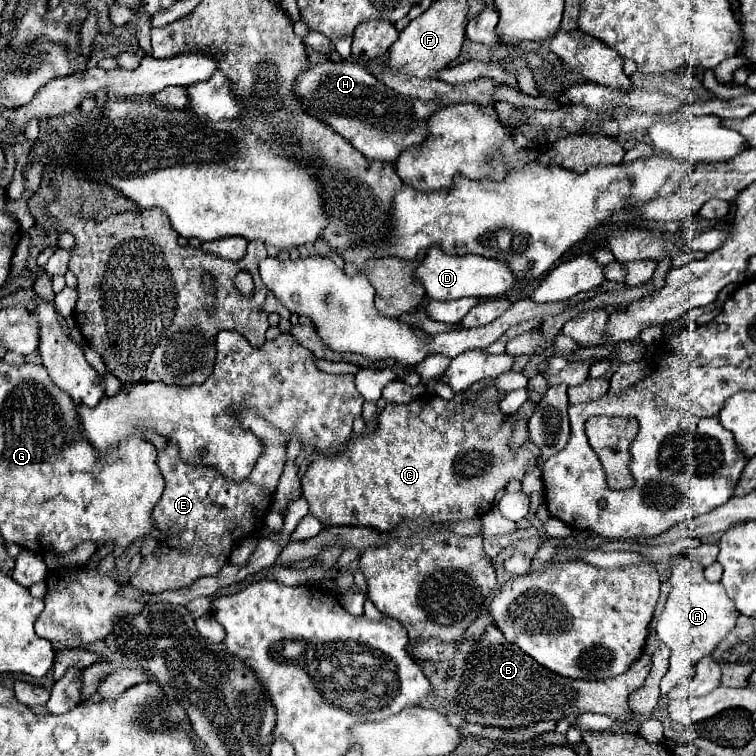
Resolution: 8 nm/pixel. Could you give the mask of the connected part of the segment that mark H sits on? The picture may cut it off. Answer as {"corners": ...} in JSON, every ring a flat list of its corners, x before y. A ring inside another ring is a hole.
{"corners":[[325,62,325,64,315,64,309,66,301,76,295,78,293,92,299,98,303,110,309,116,315,116,323,124,331,126,333,132,343,136,347,142,351,142,367,160,379,160,379,162,389,162,395,164,407,148,419,148,425,144,429,136,427,120,441,108,439,102,425,102,425,100,413,100,407,96,399,96,393,90,385,88,375,76,371,76,363,66,353,64,353,62]]}

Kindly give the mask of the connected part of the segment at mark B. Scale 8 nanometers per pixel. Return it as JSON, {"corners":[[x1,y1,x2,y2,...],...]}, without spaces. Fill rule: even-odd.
{"corners":[[487,626,481,640,471,650,461,684,457,710,465,722,495,728,519,728,541,720,561,720,567,714,611,714,619,722,629,720,627,698,633,690,639,690,649,676,651,656,643,654,631,664,627,672,605,680,571,680,541,668,533,658,523,654,517,646,505,640,505,636,495,628],[465,698,465,704,463,704]]}

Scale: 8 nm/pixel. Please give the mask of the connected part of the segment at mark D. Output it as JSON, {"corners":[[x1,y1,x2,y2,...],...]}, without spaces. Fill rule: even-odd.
{"corners":[[439,246,429,250,427,258,415,270,415,276,419,276,421,284,427,290,427,296,433,300,459,300,467,296,487,300,487,298,503,296,515,284,515,276,511,274,511,268,507,268,507,264,503,264,501,260,471,256,471,254,451,256,451,254,445,254]]}

